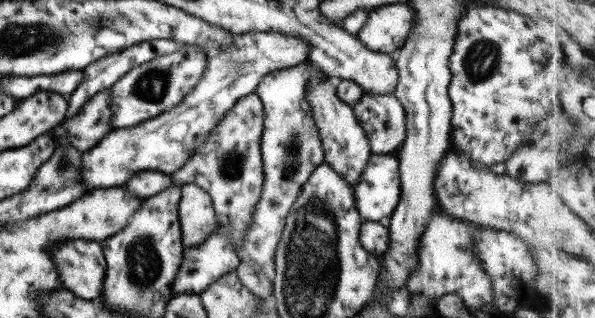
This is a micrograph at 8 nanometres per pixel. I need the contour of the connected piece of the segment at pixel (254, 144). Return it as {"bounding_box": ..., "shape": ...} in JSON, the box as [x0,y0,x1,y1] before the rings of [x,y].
{"bounding_box":[169,93,265,255],"shape":[[[256,93],[243,96],[231,111],[223,115],[219,125],[203,137],[197,151],[177,171],[169,174],[172,184],[181,188],[195,184],[212,199],[213,209],[219,225],[231,226],[232,242],[238,255],[245,233],[249,229],[251,212],[259,202],[264,180],[261,160],[261,134],[265,120],[264,106]]]}

